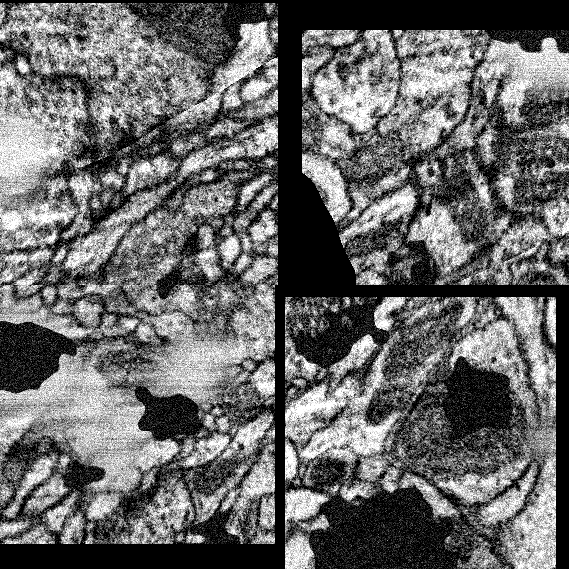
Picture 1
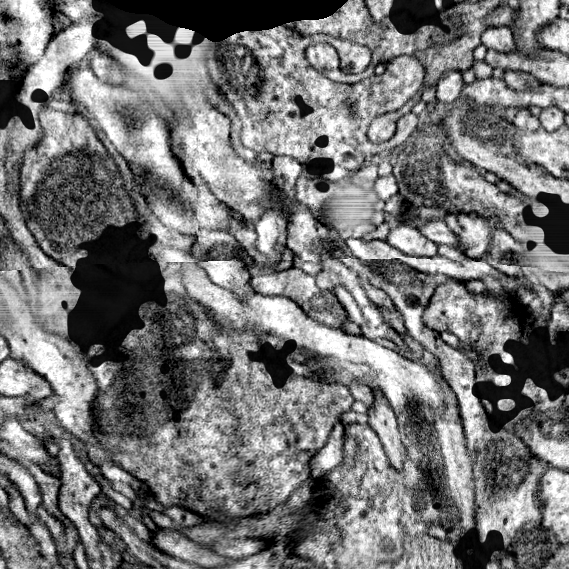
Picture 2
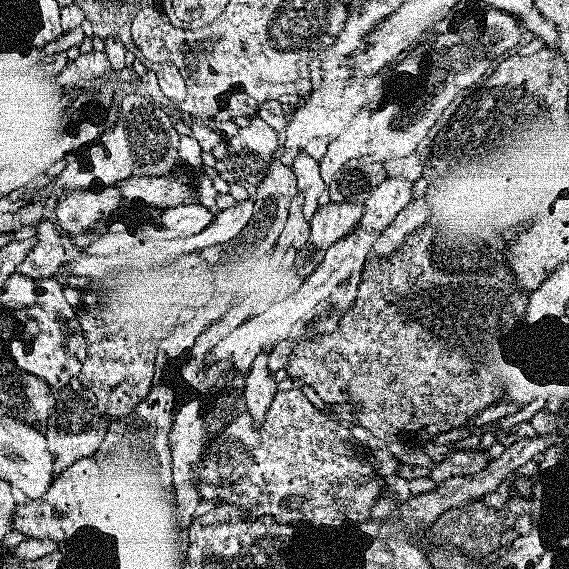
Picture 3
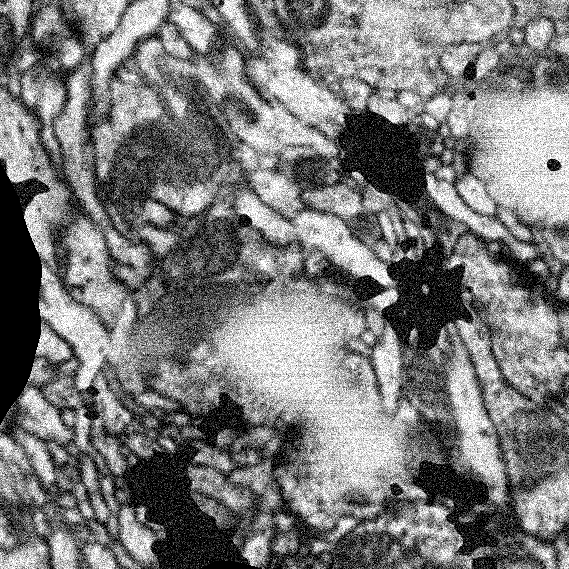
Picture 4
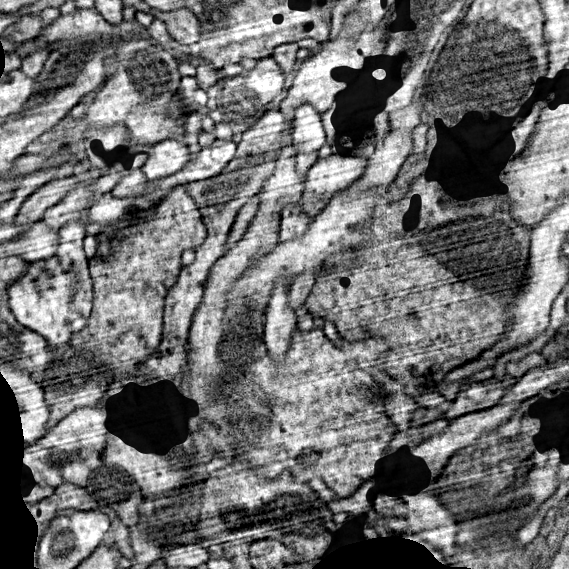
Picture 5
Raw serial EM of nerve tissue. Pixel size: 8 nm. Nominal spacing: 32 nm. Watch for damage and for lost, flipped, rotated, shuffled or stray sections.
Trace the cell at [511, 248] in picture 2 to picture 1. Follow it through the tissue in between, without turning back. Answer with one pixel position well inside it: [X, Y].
[55, 519]

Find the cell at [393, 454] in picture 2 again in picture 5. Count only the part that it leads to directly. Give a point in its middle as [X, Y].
[279, 321]

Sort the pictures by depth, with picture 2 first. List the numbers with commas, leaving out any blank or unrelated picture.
2, 4, 3, 5, 1

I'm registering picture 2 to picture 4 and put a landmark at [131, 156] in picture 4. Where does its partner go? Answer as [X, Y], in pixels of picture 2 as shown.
[55, 176]

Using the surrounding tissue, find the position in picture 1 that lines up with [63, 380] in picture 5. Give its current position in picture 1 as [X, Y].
[370, 166]

